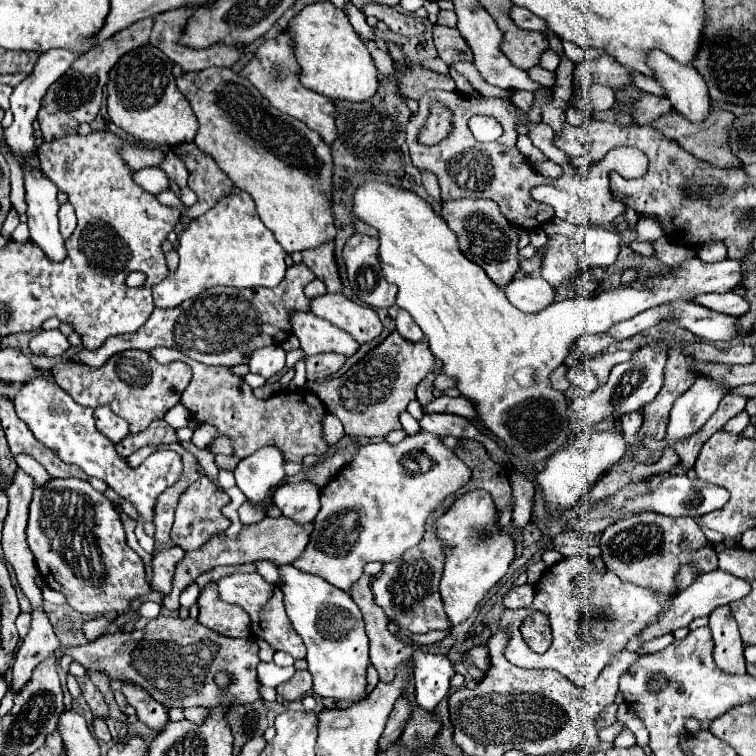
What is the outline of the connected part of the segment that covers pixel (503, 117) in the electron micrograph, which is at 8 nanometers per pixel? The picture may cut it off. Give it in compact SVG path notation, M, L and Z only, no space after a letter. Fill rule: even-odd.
M445 90L425 92L425 96L421 96L421 100L419 100L419 110L415 114L411 114L411 118L409 118L407 146L411 152L413 166L437 176L443 202L455 200L455 198L489 198L489 200L497 202L501 214L513 226L523 228L523 230L533 230L533 228L547 224L553 218L551 206L545 206L531 198L531 190L539 184L547 184L549 180L543 178L535 168L531 168L515 146L515 142L517 142L517 132L515 132L517 118L513 116L515 110L519 110L519 108L515 108L511 102L499 100L499 98L467 98L461 92L445 92ZM433 100L439 100L453 110L453 130L443 142L439 142L435 146L421 146L417 142L417 132L421 128L421 124L425 122L425 118L429 116L429 106ZM473 114L487 114L487 116L493 116L495 120L499 120L499 124L503 126L503 136L499 140L487 142L487 144L477 142L467 126L467 122Z

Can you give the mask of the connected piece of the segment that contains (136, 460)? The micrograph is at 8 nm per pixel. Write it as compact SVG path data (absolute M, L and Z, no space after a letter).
M145 446L145 448L137 450L137 452L133 452L133 454L127 458L127 464L129 464L131 468L135 468L135 466L139 466L149 454L153 454L153 446Z

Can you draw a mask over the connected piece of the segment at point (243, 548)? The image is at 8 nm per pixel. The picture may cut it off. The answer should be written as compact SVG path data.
M279 516L279 518L263 518L255 524L243 526L237 538L229 538L225 532L213 536L213 540L209 540L209 544L205 544L205 548L199 548L197 552L185 552L185 560L181 560L181 564L177 564L177 572L173 574L173 590L171 594L163 600L163 606L167 610L177 610L179 608L179 594L181 590L185 590L199 574L213 570L215 566L223 566L223 564L243 564L243 562L259 562L259 560L269 560L277 566L281 564L291 564L293 560L297 560L303 552L303 548L309 542L309 534L311 534L311 524L301 526L295 524L293 520Z

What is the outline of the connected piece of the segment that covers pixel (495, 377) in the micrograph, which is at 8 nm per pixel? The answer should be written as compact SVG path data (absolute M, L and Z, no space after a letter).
M367 182L357 188L353 196L355 216L379 230L381 240L381 266L387 282L397 284L399 292L395 304L407 310L413 320L423 330L423 336L433 352L433 356L443 364L441 372L455 378L455 388L461 396L473 402L477 418L481 424L493 432L505 448L527 468L541 470L543 462L549 460L555 452L565 448L571 440L569 416L571 404L563 392L557 392L549 384L551 372L561 366L569 354L569 346L581 335L594 335L607 332L611 326L633 318L639 312L649 308L673 302L673 300L691 300L697 294L707 292L731 292L741 286L741 260L723 260L717 264L707 264L701 258L687 258L677 268L669 272L657 272L639 276L633 282L619 284L617 288L602 290L591 298L565 298L561 302L549 304L545 310L535 314L523 314L517 310L505 296L505 292L495 286L481 266L467 260L459 246L455 234L449 230L445 220L433 212L433 208L413 192L401 188Z

